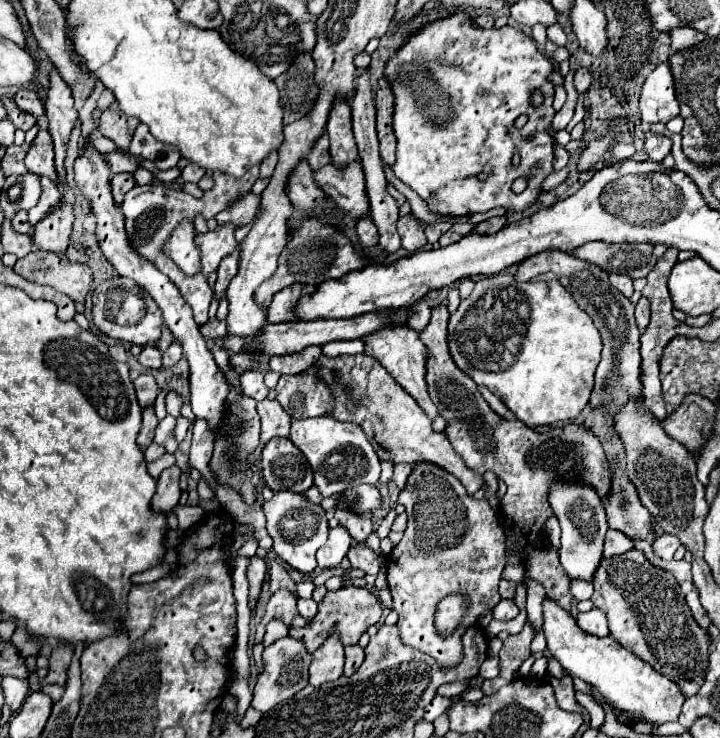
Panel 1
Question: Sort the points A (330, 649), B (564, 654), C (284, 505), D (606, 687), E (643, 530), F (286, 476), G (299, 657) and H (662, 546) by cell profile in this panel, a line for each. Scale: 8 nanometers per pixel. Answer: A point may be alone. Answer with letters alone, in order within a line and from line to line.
A
B D
C
E
F
G
H

